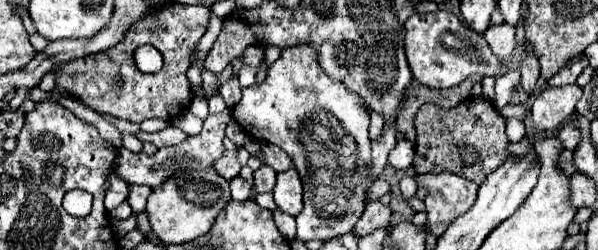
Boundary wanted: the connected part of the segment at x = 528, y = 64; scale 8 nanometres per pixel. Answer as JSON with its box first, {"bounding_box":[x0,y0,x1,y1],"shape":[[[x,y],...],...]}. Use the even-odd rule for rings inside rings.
{"bounding_box":[520,56,540,94],"shape":[[[526,56],[524,58],[524,62],[522,62],[522,66],[520,66],[520,72],[522,72],[522,88],[524,88],[524,92],[528,92],[528,94],[532,94],[532,90],[534,90],[534,86],[536,86],[536,80],[538,80],[538,76],[540,76],[540,66],[538,66],[538,60],[536,60],[536,56]]]}

